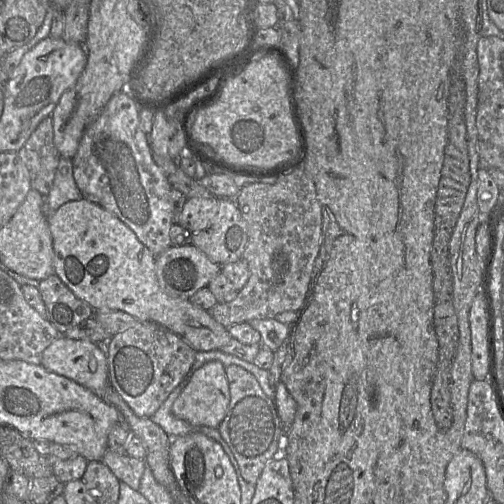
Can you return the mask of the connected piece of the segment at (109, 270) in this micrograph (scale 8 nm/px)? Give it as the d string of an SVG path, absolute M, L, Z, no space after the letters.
M80 199L66 202L58 209L53 211L51 214L48 214L48 223L53 239L54 274L56 274L61 279L61 281L73 292L73 294L77 298L88 303L95 311L122 311L138 320L138 322L151 322L158 324L166 328L167 330L171 331L175 335L179 336L182 340L184 340L189 346L191 346L191 348L193 348L197 352L220 350L232 339L228 330L224 326L219 324L217 321L215 321L207 311L193 305L189 301L189 299L172 297L166 294L160 288L156 277L156 257L137 239L133 231L131 231L123 222L121 222L111 212L86 199Z

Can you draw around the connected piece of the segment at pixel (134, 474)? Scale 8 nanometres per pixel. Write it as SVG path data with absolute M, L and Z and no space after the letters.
M108 449L101 461L109 467L119 481L138 491L147 466L145 460L133 458L127 454L120 455Z

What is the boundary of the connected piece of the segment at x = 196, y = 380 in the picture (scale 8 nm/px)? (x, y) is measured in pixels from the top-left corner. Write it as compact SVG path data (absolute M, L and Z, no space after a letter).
M217 360L209 361L197 369L172 405L173 415L189 424L218 428L230 404L229 383L225 366Z

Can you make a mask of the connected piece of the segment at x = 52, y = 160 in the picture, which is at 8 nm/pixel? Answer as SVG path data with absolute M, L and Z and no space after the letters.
M51 115L40 122L17 153L29 172L32 189L39 191L46 197L61 159L54 144L54 127Z

